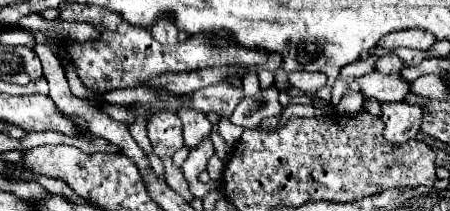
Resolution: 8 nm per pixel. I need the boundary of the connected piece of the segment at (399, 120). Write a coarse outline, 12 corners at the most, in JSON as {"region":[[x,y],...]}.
{"region":[[384,103],[382,135],[404,145],[418,135],[422,109]]}

